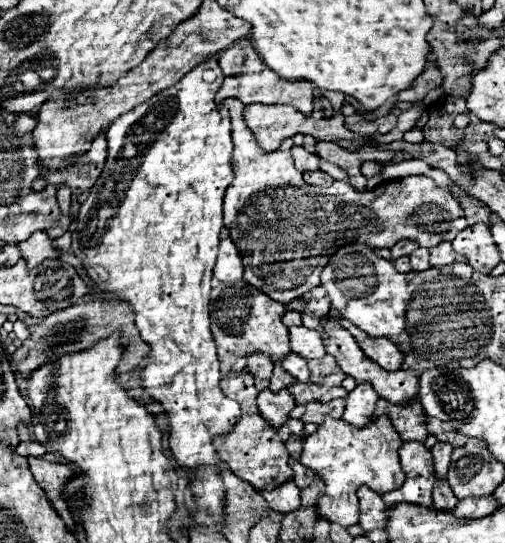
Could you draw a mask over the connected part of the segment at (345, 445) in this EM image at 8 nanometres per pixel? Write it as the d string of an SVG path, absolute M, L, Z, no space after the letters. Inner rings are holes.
M385 415L363 429L355 429L341 419L325 417L325 423L317 429L317 433L303 441L303 453L299 459L303 467L315 471L315 475L325 483L325 491L315 505L317 515L331 523L339 523L341 527L349 527L359 521L359 501L355 493L361 485L367 485L379 495L401 487L405 479L399 463L401 443L401 437Z

